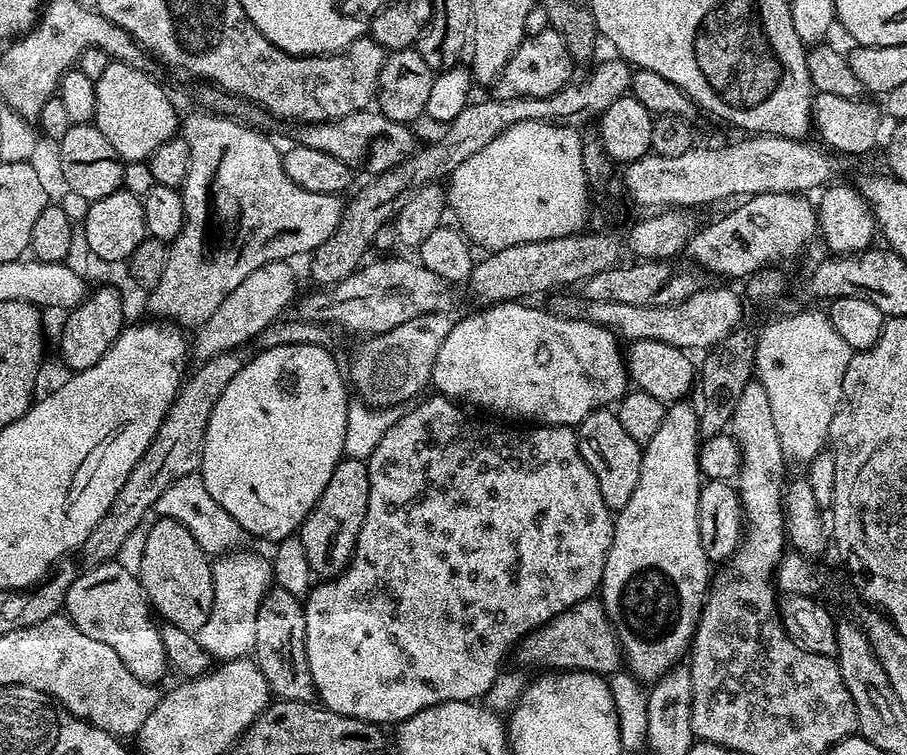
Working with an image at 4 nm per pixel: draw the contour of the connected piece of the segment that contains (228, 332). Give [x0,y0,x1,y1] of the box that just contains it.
[194,260,298,362]

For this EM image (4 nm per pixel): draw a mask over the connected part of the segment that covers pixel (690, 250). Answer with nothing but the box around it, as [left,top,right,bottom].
[687,192,818,278]

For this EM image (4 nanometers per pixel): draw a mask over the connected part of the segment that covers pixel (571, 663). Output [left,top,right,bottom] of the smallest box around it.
[515,598,622,674]

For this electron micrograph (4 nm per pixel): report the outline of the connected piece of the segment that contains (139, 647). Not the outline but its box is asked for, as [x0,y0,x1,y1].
[64,561,170,686]

